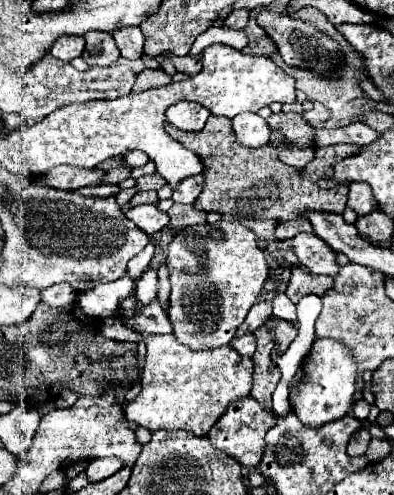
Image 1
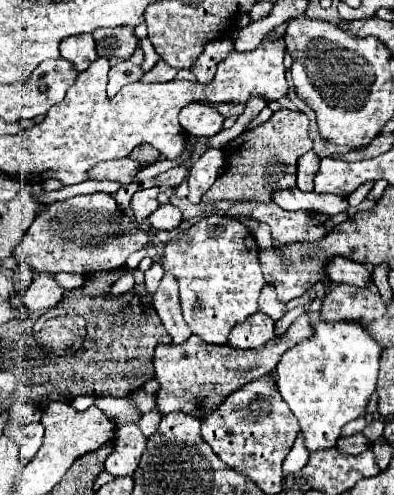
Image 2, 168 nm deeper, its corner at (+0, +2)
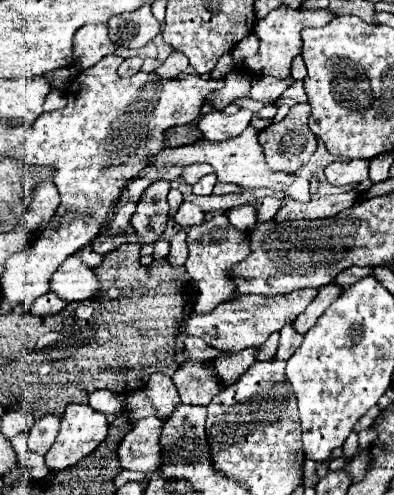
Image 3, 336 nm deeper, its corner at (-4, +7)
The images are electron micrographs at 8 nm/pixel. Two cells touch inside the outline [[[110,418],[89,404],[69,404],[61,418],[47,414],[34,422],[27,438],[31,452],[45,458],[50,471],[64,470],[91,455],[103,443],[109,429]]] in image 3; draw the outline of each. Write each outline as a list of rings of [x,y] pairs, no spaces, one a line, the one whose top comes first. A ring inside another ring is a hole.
[[[69,404],[64,411],[60,420],[60,430],[52,448],[44,456],[46,465],[50,471],[64,470],[70,468],[74,464],[79,463],[86,456],[91,455],[99,444],[103,443],[109,429],[110,418],[106,417],[102,411],[98,412],[97,409],[89,404]]]
[[[47,414],[37,419],[33,425],[27,438],[28,449],[44,457],[56,441],[61,426],[60,420],[57,416]]]

